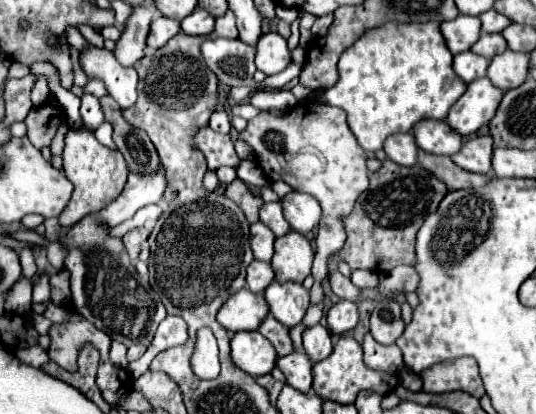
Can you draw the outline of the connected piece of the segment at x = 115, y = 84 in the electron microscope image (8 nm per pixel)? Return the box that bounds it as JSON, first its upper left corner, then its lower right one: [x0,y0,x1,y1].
[80,47,138,109]

